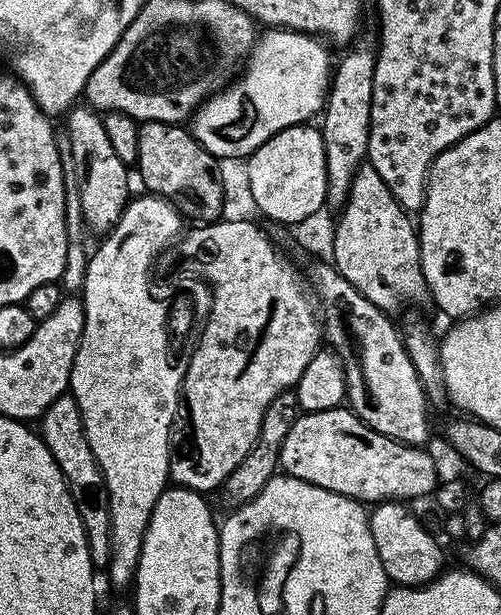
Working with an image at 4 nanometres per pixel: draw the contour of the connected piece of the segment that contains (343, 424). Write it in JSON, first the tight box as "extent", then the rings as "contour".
{"extent":[278,405,440,505],"contour":[[[346,405],[299,414],[296,425],[292,425],[292,429],[288,429],[288,437],[284,437],[284,445],[280,445],[278,465],[281,474],[308,481],[308,485],[320,485],[320,489],[340,493],[363,505],[411,501],[410,499],[422,499],[425,495],[427,498],[433,496],[434,488],[440,482],[438,467],[426,449],[410,447],[392,437],[384,437],[384,433],[376,433],[376,429],[372,429]]]}

